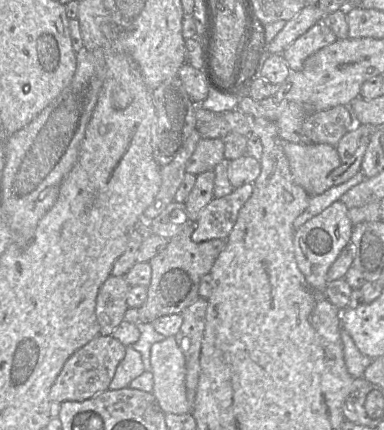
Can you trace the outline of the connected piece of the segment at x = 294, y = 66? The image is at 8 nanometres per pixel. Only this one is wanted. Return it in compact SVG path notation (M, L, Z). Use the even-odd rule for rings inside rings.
M323 22L314 24L282 53L291 71L300 71L305 60L321 48L337 40L334 32Z

